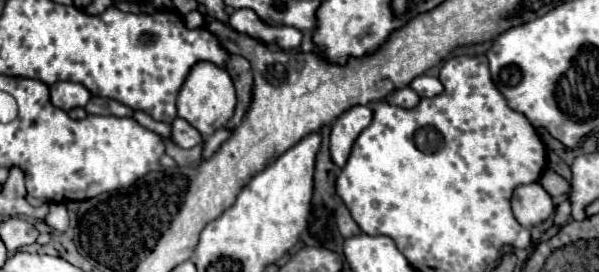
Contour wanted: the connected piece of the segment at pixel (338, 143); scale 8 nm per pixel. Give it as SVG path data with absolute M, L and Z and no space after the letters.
M354 106L334 120L330 132L330 154L334 158L334 164L338 166L346 164L354 140L370 122L372 122L370 106Z

